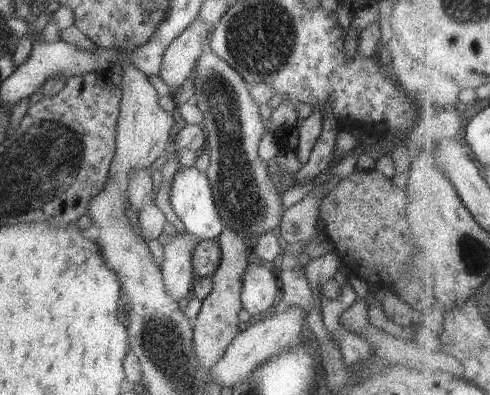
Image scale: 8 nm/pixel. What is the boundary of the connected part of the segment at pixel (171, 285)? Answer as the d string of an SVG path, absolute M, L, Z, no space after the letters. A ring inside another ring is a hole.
M177 228L177 232L162 246L163 260L160 264L166 295L176 301L192 288L195 276L192 273L191 257L194 246L199 241L196 236L183 231L184 233Z

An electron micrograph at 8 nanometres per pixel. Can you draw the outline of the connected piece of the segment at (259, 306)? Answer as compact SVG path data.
M247 263L240 280L240 301L252 319L273 310L277 286L270 267L264 263Z

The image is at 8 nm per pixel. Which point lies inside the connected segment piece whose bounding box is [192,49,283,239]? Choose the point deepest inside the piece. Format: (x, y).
(246, 200)

